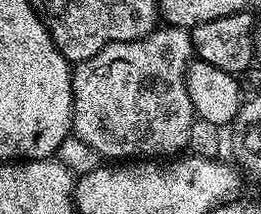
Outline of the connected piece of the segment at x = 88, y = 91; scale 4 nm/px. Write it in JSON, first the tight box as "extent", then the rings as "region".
{"extent":[71,25,197,161],"region":[[[159,25],[137,41],[110,43],[84,63],[74,64],[71,73],[74,138],[104,155],[107,161],[159,161],[186,152],[191,141],[191,126],[197,118],[187,88],[187,66],[192,58],[190,30]]]}

